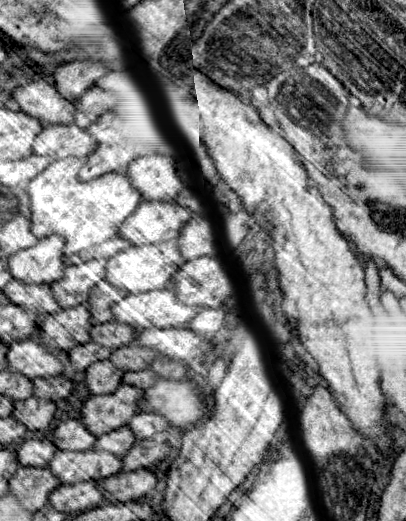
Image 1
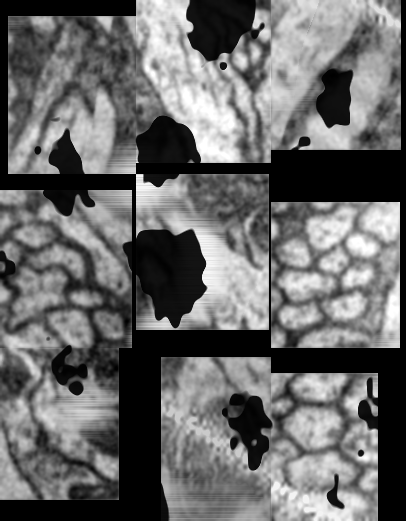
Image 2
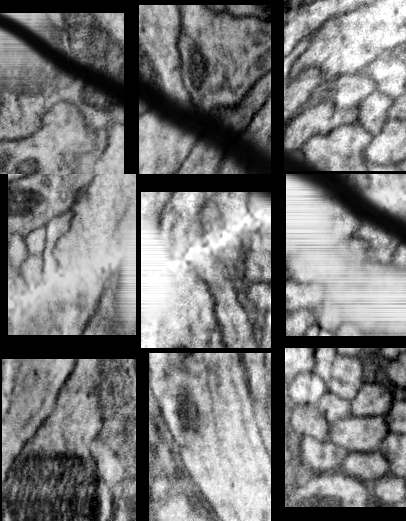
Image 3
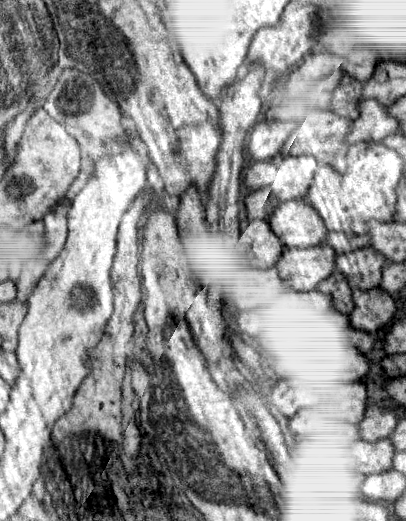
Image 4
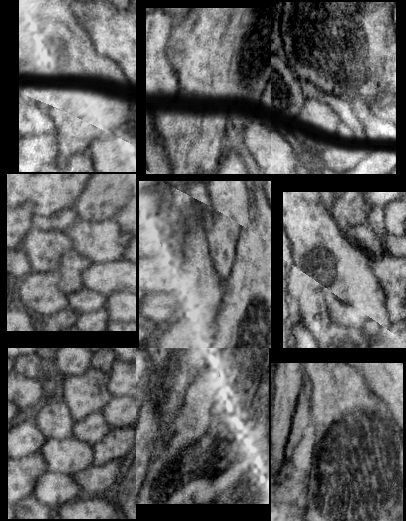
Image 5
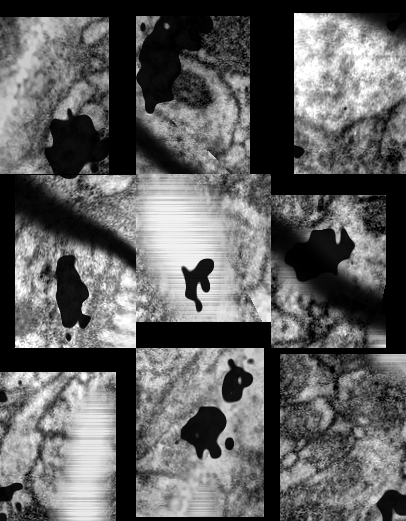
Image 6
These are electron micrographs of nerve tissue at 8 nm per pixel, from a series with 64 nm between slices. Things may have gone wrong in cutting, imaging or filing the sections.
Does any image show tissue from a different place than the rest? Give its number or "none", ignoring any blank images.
6

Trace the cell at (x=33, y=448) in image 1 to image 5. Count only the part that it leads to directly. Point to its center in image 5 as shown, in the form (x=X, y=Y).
(x=23, y=439)

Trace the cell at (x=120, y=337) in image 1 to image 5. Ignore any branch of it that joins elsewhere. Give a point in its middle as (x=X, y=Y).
(x=85, y=301)

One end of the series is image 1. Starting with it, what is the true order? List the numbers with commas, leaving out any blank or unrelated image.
1, 2, 3, 4, 5

